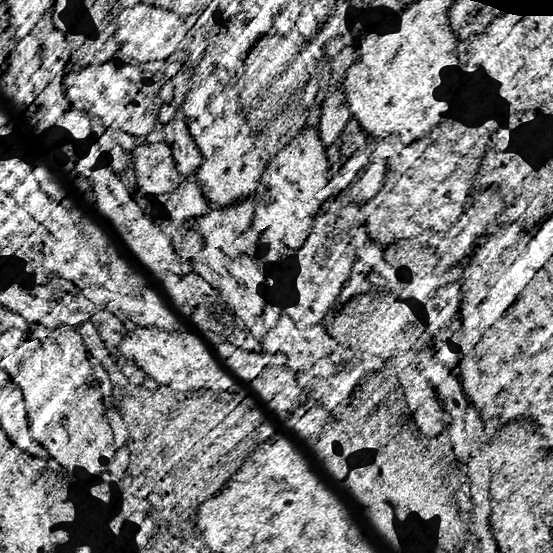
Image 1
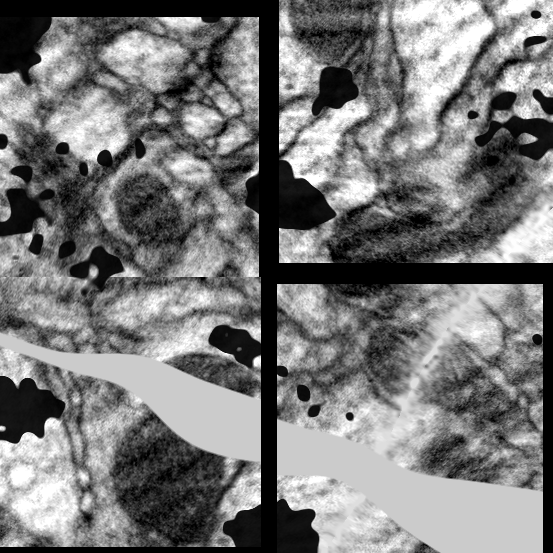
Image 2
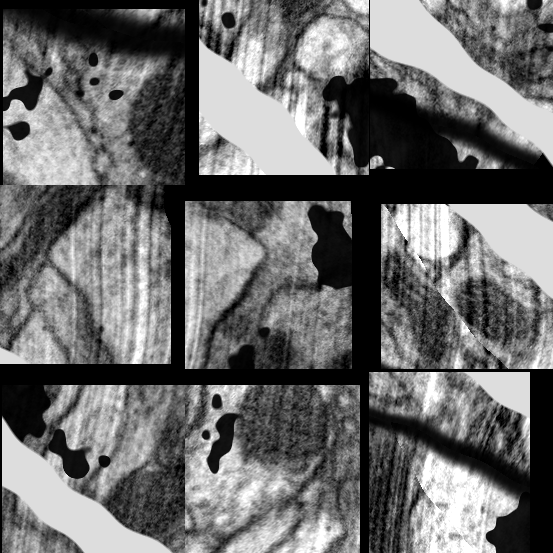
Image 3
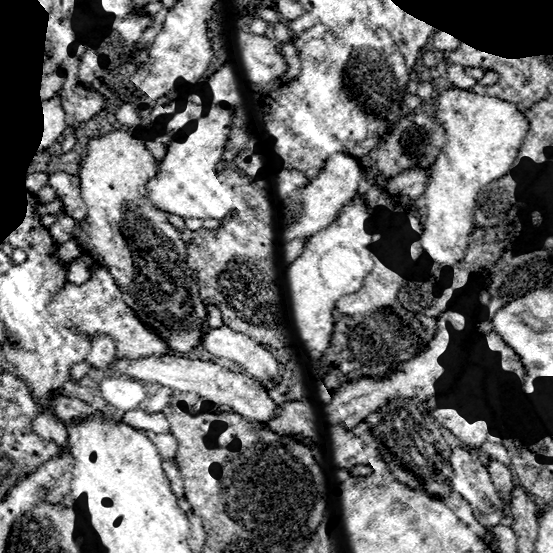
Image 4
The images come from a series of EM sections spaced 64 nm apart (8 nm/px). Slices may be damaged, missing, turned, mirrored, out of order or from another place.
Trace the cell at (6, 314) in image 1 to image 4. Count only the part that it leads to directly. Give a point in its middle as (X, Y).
(121, 493)

